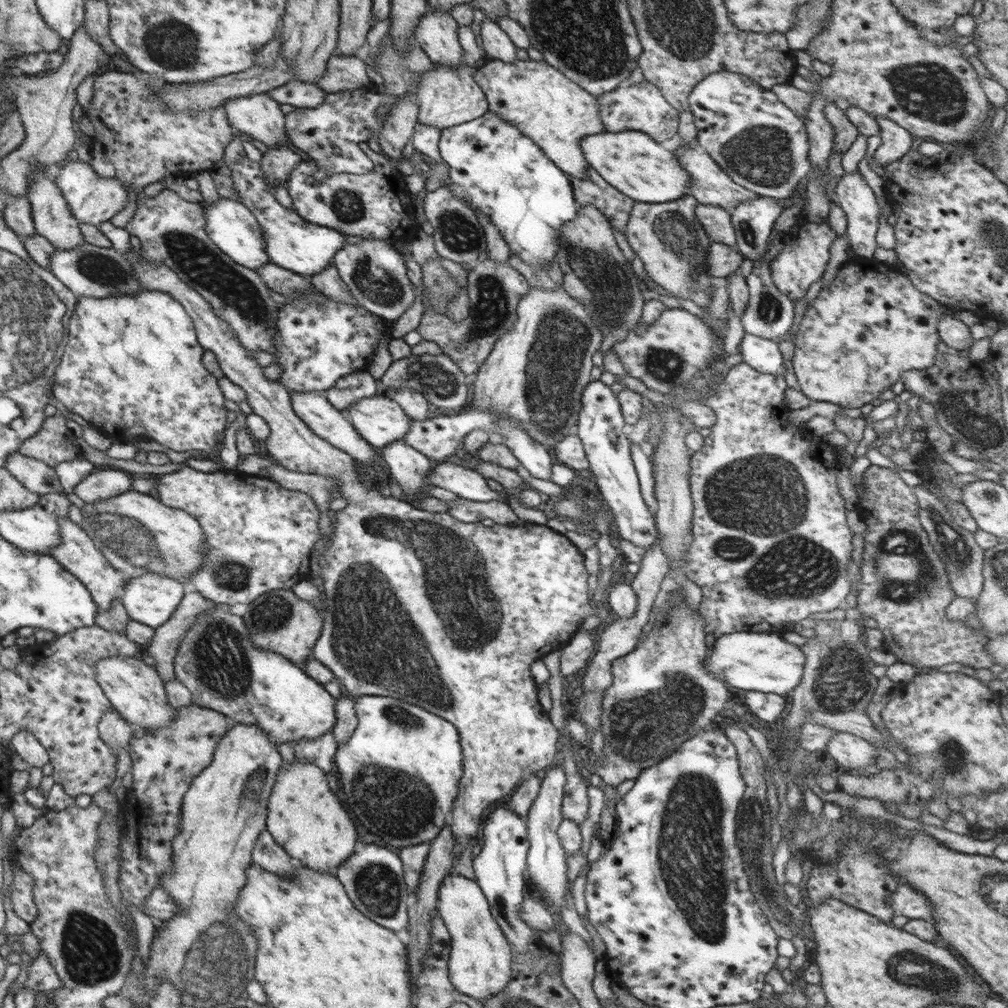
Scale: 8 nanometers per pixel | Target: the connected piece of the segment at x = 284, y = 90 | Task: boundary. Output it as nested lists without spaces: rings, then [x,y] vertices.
[[[288,82],[285,86],[276,87],[267,93],[268,97],[282,104],[292,105],[296,108],[318,108],[324,104],[327,93],[320,87],[311,83]]]

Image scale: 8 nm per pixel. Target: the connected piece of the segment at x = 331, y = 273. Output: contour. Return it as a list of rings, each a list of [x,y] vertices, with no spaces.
[[[328,264],[324,270],[310,276],[308,279],[320,293],[332,298],[332,300],[338,300],[342,304],[360,305],[349,291],[347,284],[341,279],[334,264]]]

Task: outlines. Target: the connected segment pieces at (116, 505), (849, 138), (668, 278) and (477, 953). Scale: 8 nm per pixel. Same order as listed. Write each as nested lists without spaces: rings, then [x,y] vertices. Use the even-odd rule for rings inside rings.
[[[132,490],[94,505],[86,503],[80,511],[80,526],[105,553],[113,568],[128,579],[158,573],[188,588],[190,578],[203,568],[208,547],[205,529],[201,521],[181,509],[170,508],[150,495]]]
[[[827,103],[824,108],[824,113],[833,127],[834,146],[832,146],[832,154],[828,158],[830,160],[836,151],[840,151],[840,153],[847,151],[859,134],[858,129],[848,119],[846,113],[834,103]]]
[[[690,194],[660,204],[636,201],[630,210],[624,234],[632,250],[642,260],[646,274],[658,286],[678,298],[688,298],[702,307],[712,302],[712,284],[715,278],[700,269],[708,258],[711,240],[694,213],[697,203]],[[696,273],[700,278],[693,280],[692,276]]]
[[[449,874],[438,888],[436,911],[450,931],[451,952],[449,980],[454,989],[483,1005],[507,990],[510,983],[513,954],[500,926],[496,923],[489,902],[475,880]]]

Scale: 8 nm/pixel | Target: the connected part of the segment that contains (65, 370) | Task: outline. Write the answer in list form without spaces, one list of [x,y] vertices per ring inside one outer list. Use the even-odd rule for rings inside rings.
[[[147,289],[142,290],[136,296],[134,294],[130,294],[130,296],[106,296],[106,298],[80,296],[73,315],[70,316],[70,322],[65,350],[66,356],[62,356],[62,362],[58,364],[57,371],[54,372],[54,386],[51,388],[53,396],[60,400],[69,411],[82,416],[90,426],[110,436],[116,442],[154,441],[174,452],[196,452],[200,456],[210,456],[212,452],[216,452],[220,434],[226,430],[226,422],[228,422],[228,410],[224,408],[224,402],[227,398],[218,385],[218,379],[202,363],[205,348],[197,339],[196,325],[179,301],[174,300],[173,297],[164,292]]]

